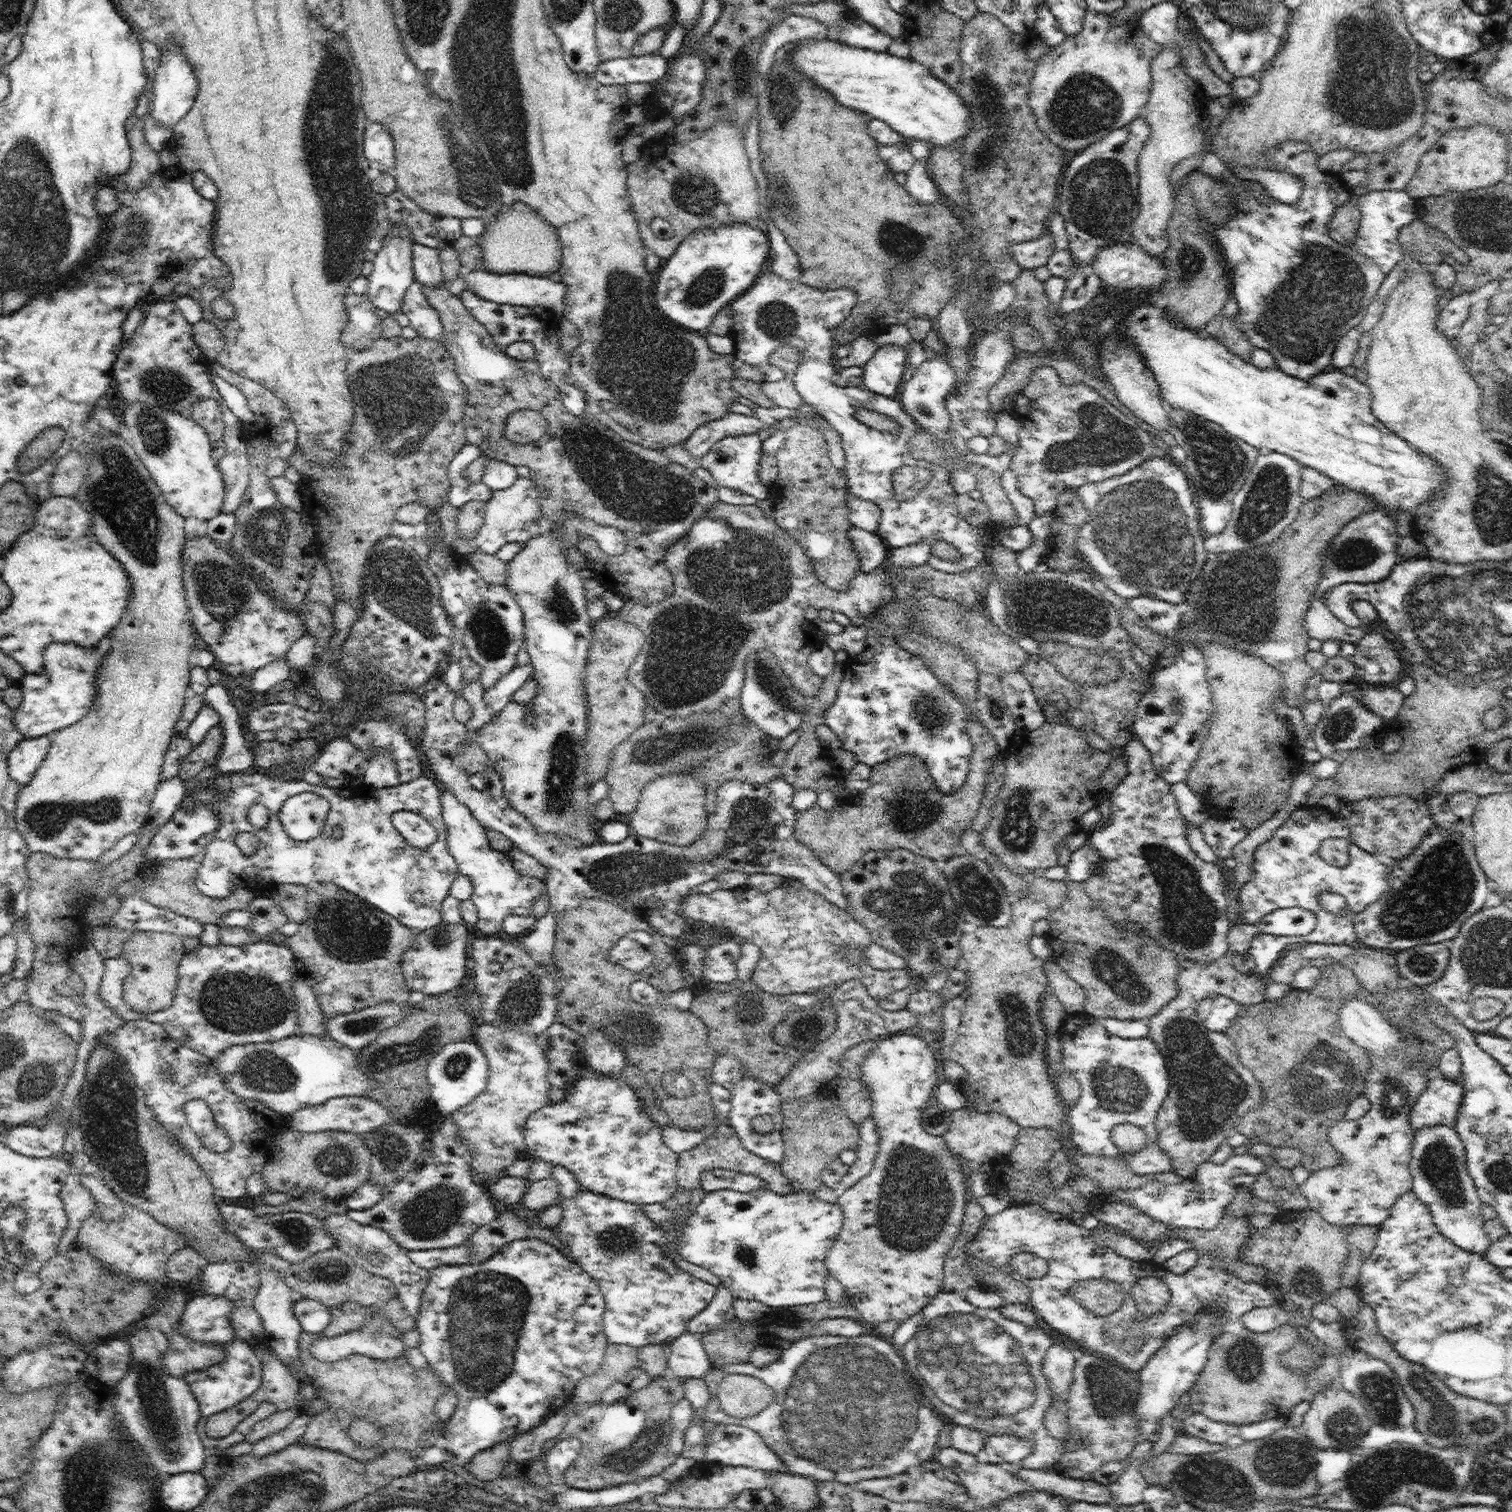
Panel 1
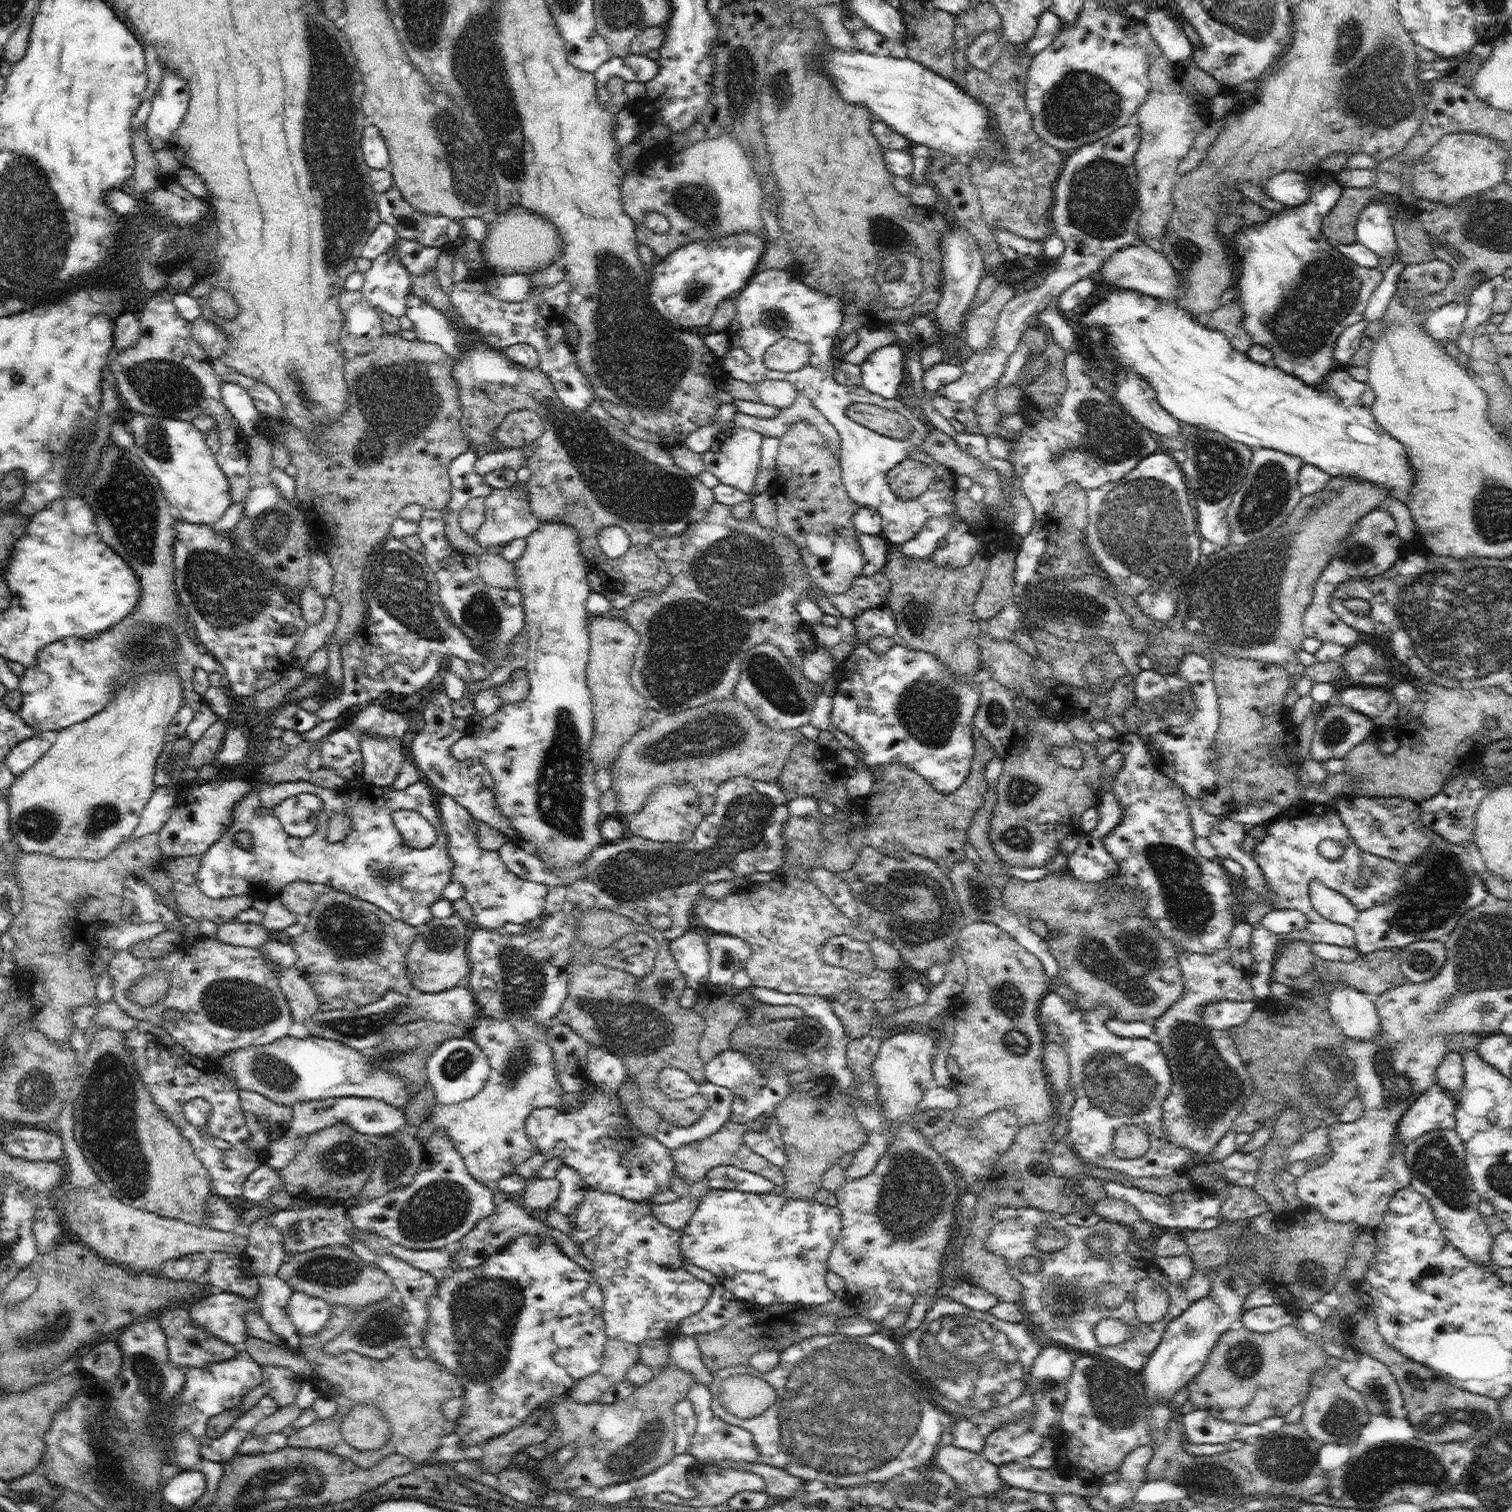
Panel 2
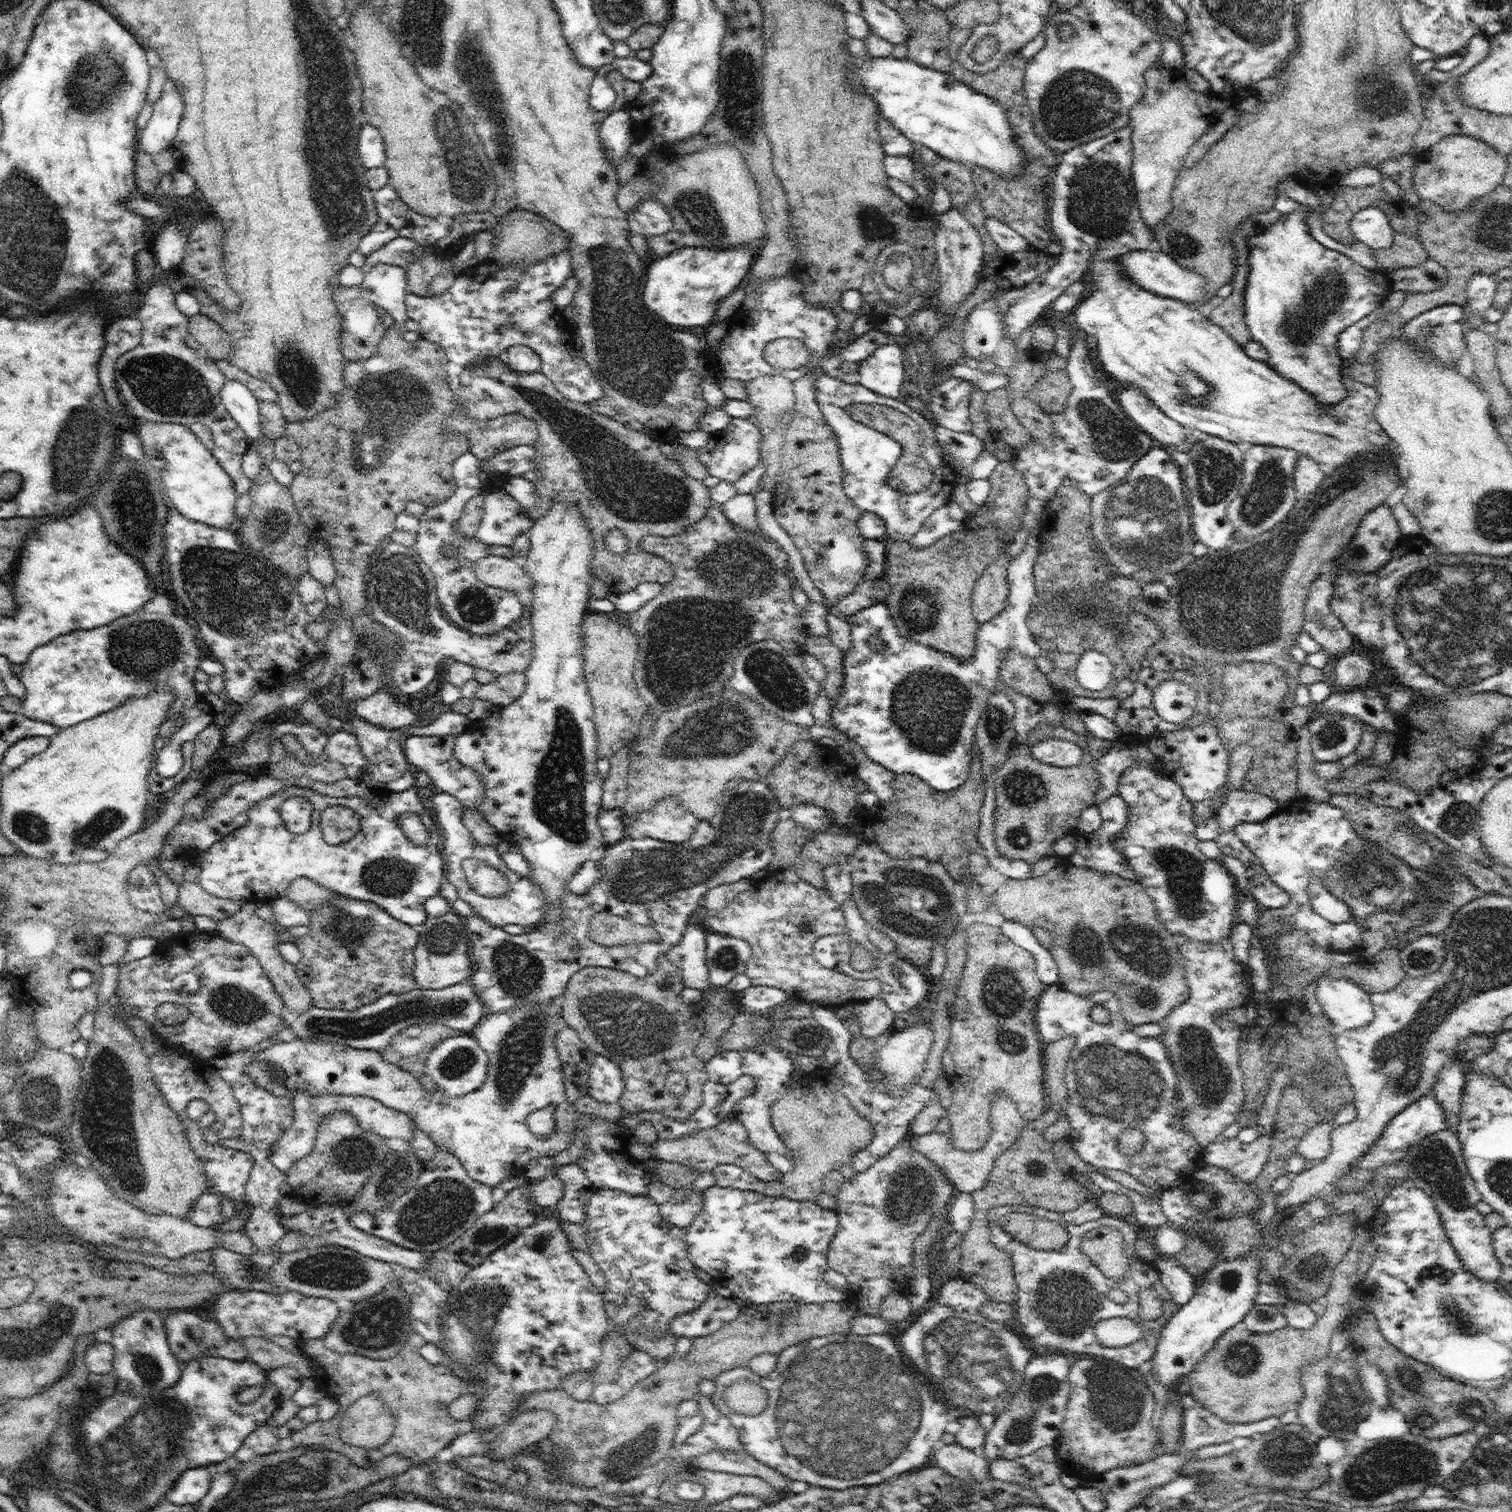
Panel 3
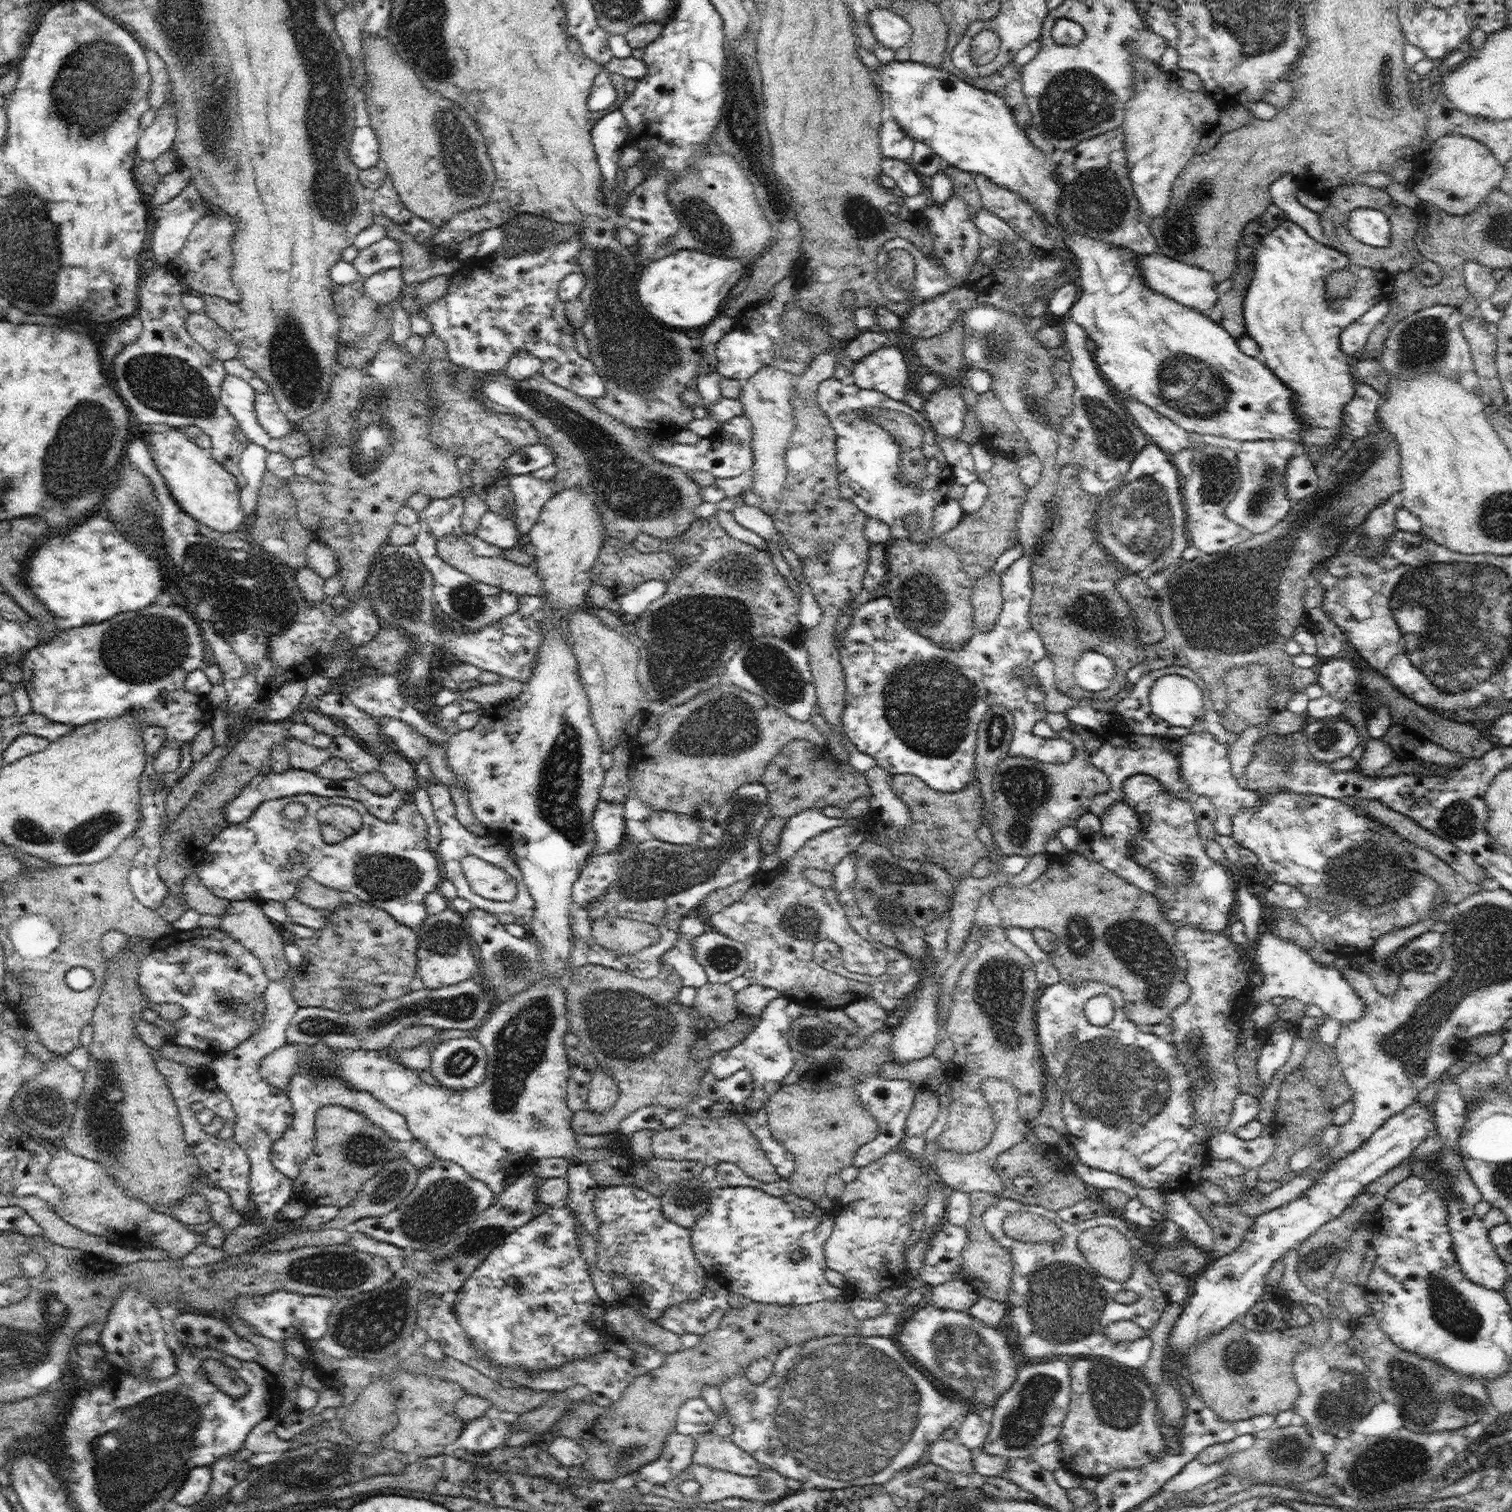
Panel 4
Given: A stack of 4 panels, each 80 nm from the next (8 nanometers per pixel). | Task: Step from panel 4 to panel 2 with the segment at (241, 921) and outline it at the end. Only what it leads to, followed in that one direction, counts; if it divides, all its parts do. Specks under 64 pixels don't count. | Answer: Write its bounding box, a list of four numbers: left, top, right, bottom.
[216,918,318,1023]

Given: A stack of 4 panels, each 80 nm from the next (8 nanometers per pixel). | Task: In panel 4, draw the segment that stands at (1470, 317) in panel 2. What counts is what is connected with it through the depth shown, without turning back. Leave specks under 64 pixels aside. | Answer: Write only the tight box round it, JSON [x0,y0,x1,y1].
[1463,260,1497,302]

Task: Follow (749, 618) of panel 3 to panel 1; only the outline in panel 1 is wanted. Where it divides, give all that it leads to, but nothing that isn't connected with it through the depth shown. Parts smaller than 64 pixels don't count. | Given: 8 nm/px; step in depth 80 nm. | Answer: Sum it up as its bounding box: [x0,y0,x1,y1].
[615,501,895,722]

